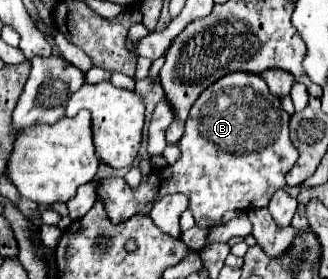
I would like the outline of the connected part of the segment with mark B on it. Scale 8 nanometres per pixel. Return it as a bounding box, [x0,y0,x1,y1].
[98,71,298,229]

